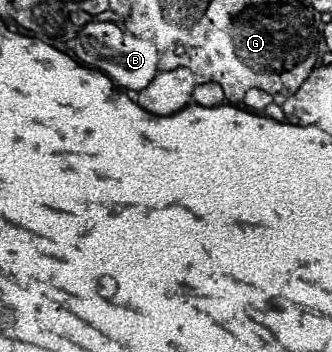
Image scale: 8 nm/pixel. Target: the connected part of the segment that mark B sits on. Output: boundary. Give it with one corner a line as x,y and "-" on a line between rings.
90,22
82,28
82,34
76,38
76,56
82,64
98,68
116,80
122,88
140,92
144,90
154,76
158,74
158,48
150,40
128,34
122,26
114,22

